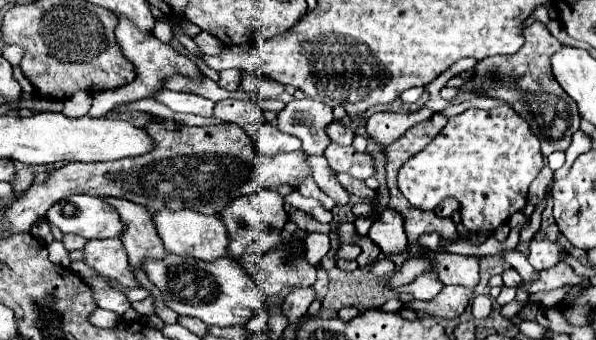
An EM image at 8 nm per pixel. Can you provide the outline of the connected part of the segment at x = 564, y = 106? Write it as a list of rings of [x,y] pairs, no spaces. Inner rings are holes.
[[[535,21],[525,31],[525,45],[513,53],[513,55],[495,55],[481,59],[475,67],[473,81],[465,83],[461,89],[443,87],[441,97],[453,99],[461,91],[483,91],[489,97],[501,99],[503,103],[511,105],[533,129],[533,133],[541,141],[541,155],[549,157],[553,151],[565,151],[571,143],[571,135],[579,131],[579,111],[575,101],[567,97],[567,93],[559,87],[551,73],[549,57],[553,51],[559,49],[559,41],[547,31],[547,27],[539,21]],[[559,97],[559,99],[557,99]]]

